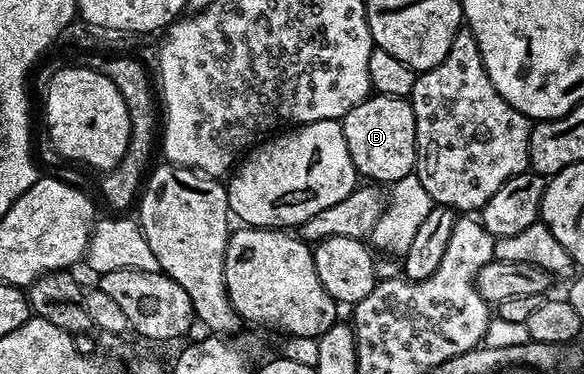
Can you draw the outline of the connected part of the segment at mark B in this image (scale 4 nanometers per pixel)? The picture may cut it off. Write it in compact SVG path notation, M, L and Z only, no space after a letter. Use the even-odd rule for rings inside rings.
M373 93L342 119L346 148L350 148L357 175L372 184L391 184L416 169L416 125L408 98Z

